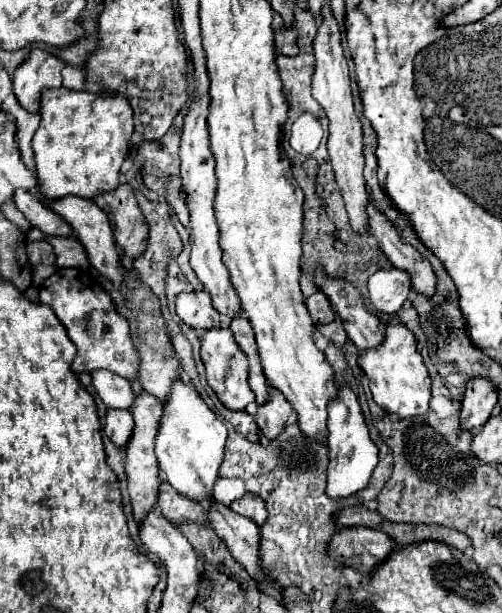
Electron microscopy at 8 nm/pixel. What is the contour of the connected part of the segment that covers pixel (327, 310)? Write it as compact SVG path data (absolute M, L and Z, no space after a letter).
M316 291L314 295L310 295L306 299L306 307L308 307L308 313L316 325L328 325L336 319L332 305L330 305L328 297L324 297L322 291Z

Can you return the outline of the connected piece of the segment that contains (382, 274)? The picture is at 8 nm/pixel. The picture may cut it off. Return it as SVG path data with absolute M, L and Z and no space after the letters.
M400 269L378 271L368 279L370 305L386 315L394 315L402 307L402 303L408 299L410 289L410 275Z

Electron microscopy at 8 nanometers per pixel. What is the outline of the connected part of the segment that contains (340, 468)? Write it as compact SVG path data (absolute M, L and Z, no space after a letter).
M348 381L338 387L336 397L328 403L328 451L330 451L330 465L328 465L328 487L326 493L332 499L350 497L352 493L364 489L368 479L378 463L378 447L368 435L368 427L364 423L364 415L360 411L360 403L350 389Z

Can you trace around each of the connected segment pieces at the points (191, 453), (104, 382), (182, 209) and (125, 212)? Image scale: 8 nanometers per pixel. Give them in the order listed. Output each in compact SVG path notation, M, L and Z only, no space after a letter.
M176 377L176 381L172 381L170 395L164 401L164 411L156 433L158 467L164 471L166 481L178 493L206 503L212 499L212 485L224 457L224 443L226 425L214 415L212 409L208 409L206 401L200 397L196 387L186 381L186 377Z
M94 369L90 377L92 377L92 387L96 389L96 393L100 395L106 407L130 409L134 393L130 389L130 383L124 377L108 369Z
M171 176L170 183L167 187L167 199L169 200L172 209L176 211L178 219L188 225L188 209L180 194L181 178L178 176Z
M118 185L108 193L100 193L92 199L110 219L116 243L122 247L128 259L134 259L144 251L148 239L148 227L144 223L142 211L136 203L130 185Z

